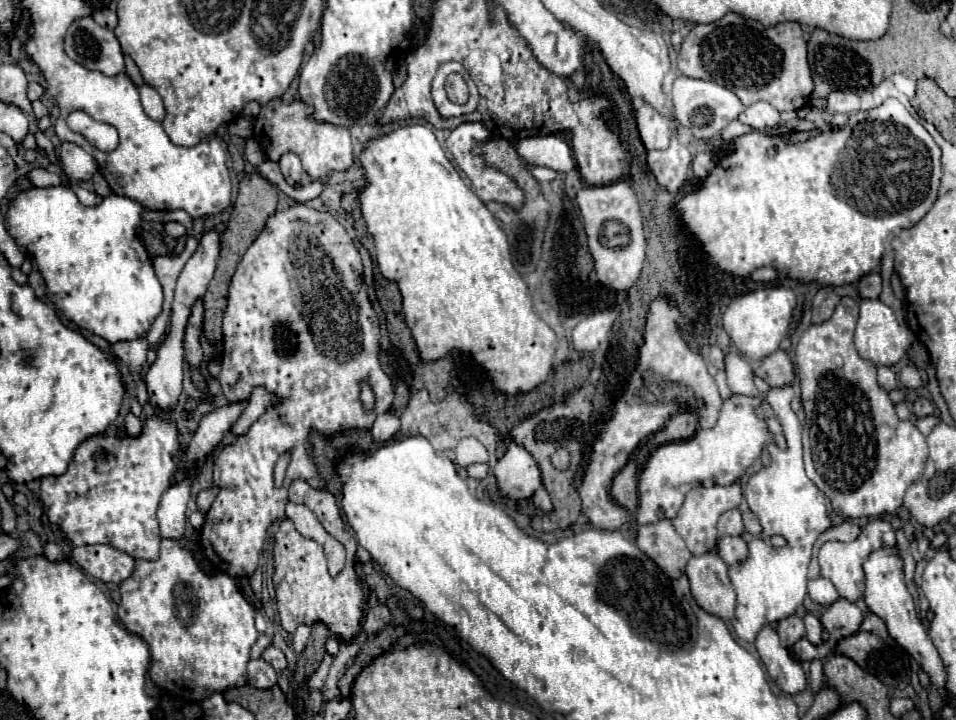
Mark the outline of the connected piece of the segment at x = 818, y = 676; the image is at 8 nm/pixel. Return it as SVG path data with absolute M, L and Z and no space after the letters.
M813 660L811 662L811 672L809 672L809 686L813 690L813 694L817 694L825 684L825 676L823 676L823 660Z

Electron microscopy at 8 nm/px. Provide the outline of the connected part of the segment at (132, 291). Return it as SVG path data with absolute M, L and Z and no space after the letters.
M67 186L33 188L21 192L13 200L7 212L7 228L15 242L35 258L47 284L47 298L57 310L79 328L85 328L107 342L121 342L143 338L163 310L163 288L153 272L151 258L137 236L141 214L143 206L127 196L109 194L99 206L89 208L83 206Z

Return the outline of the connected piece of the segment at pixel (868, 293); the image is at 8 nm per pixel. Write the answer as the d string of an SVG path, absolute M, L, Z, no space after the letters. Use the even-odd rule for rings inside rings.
M871 272L871 274L865 274L859 282L857 282L857 292L861 298L879 298L881 294L881 276L877 272Z

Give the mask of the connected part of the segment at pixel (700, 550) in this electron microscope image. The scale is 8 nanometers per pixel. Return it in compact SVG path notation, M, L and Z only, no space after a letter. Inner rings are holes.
M733 482L729 486L697 486L697 488L691 488L689 490L689 496L685 496L685 502L683 506L679 508L677 516L673 518L673 526L675 530L683 536L683 540L687 542L687 548L691 554L699 556L699 554L705 554L709 552L713 546L715 546L715 540L717 540L717 520L723 512L727 510L733 510L733 508L739 508L741 506L741 500L743 500L743 490L741 490L741 484L739 482Z

